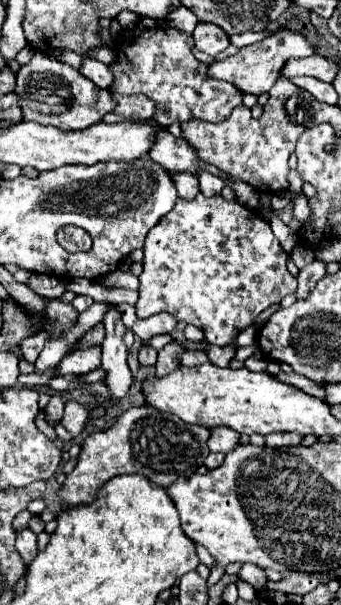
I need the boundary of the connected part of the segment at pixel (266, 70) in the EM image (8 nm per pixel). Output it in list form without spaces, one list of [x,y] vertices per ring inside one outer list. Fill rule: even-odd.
[[[281,29],[261,39],[259,43],[241,47],[233,57],[227,57],[225,61],[213,63],[209,67],[209,75],[237,85],[243,93],[261,95],[261,93],[267,93],[277,83],[277,79],[281,79],[281,69],[285,67],[285,61],[289,61],[291,57],[309,57],[313,53],[315,53],[315,45],[303,35],[303,31]]]

